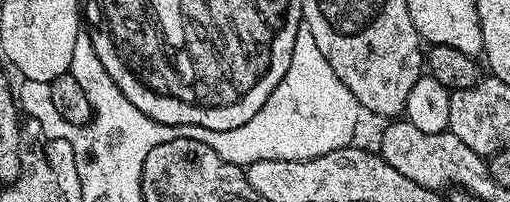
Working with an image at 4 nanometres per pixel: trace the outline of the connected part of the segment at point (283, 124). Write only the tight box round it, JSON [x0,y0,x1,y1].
[177,27,362,167]

